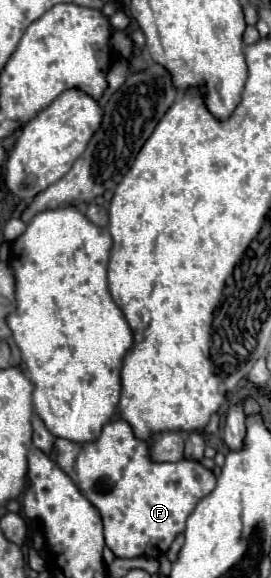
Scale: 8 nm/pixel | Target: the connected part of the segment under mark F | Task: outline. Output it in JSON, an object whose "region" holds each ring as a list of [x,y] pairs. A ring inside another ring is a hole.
{"region":[[[125,419],[109,421],[99,439],[91,443],[73,443],[67,439],[55,439],[57,465],[73,479],[79,491],[99,511],[105,527],[105,543],[117,557],[161,557],[173,543],[173,539],[185,531],[185,521],[195,509],[197,501],[215,489],[217,477],[195,459],[181,459],[177,463],[157,463],[151,459],[153,439],[137,439],[131,425]]]}

